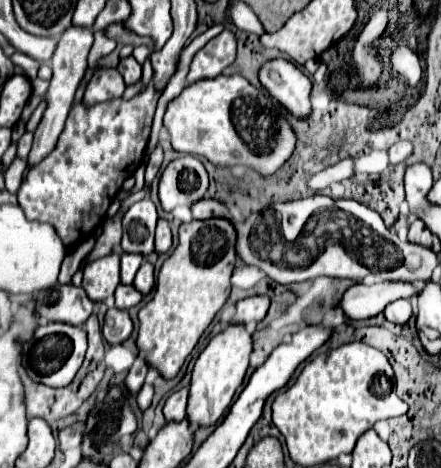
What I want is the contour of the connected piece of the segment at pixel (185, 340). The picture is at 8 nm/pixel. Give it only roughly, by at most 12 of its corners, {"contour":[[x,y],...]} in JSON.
{"contour":[[180,225],[136,347],[178,375],[230,295],[236,231]]}

